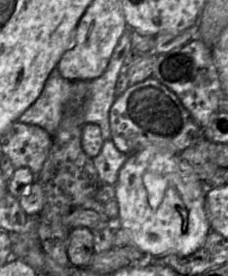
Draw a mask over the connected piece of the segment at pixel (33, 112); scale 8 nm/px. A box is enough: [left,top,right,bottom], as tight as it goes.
[18,29,131,141]

